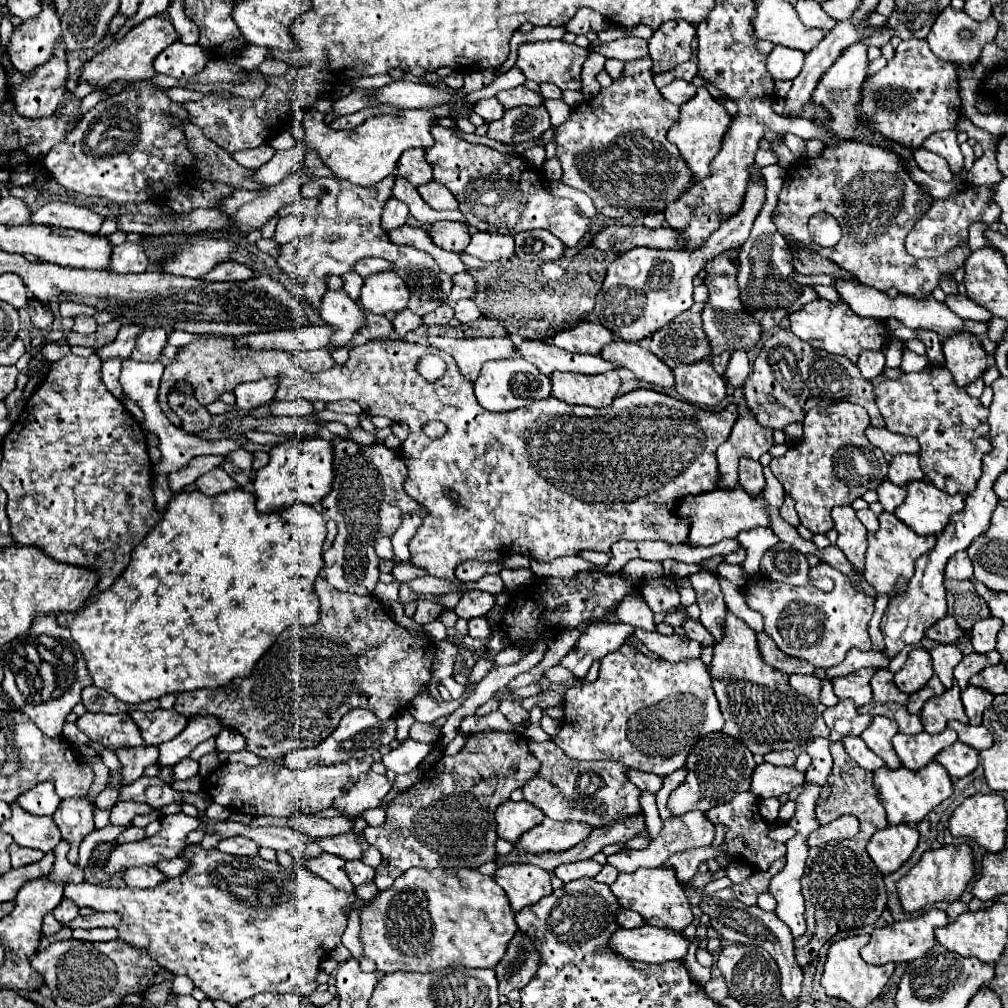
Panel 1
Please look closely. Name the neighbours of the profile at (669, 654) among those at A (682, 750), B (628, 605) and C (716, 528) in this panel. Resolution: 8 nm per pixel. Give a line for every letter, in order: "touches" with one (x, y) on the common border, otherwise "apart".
A: touches (680, 661)
B: touches (644, 629)
C: apart

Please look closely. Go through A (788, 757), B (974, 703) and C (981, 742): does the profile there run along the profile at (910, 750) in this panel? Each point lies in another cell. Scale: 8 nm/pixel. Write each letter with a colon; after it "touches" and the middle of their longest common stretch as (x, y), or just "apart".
A: apart
B: apart
C: touches (954, 730)

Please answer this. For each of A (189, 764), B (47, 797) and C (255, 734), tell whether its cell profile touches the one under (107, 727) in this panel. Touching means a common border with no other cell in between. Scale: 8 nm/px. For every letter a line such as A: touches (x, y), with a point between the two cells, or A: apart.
A: apart
B: apart
C: touches (136, 726)

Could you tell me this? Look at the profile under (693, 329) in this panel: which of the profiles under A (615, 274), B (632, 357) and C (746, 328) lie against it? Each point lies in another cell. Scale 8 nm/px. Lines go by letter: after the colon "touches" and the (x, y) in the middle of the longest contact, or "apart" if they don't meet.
A: touches (666, 323)
B: touches (654, 354)
C: touches (702, 330)

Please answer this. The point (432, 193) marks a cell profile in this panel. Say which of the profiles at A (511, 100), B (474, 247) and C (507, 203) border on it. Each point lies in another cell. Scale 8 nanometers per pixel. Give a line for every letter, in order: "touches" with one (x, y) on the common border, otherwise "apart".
A: apart
B: apart
C: touches (448, 190)

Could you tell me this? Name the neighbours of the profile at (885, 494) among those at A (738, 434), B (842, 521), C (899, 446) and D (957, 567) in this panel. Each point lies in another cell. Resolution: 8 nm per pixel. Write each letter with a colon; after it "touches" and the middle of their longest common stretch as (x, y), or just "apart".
A: apart
B: apart
C: apart
D: apart

